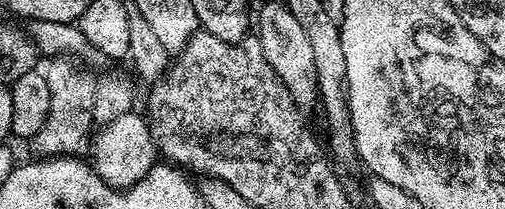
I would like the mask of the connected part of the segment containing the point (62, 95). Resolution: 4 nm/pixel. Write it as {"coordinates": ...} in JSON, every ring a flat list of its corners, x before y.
{"coordinates":[[67,56,52,58,46,63,43,70,45,80,49,80,49,116,45,118,45,124,41,128,41,132,37,132,37,136,29,139,29,146,36,150,38,157,43,160,50,160,60,156,75,156,80,152,79,149,83,145,88,145,89,139,92,137,93,129,96,125,93,116,93,96,95,95,96,75,90,69,84,68,78,61,72,60]]}

